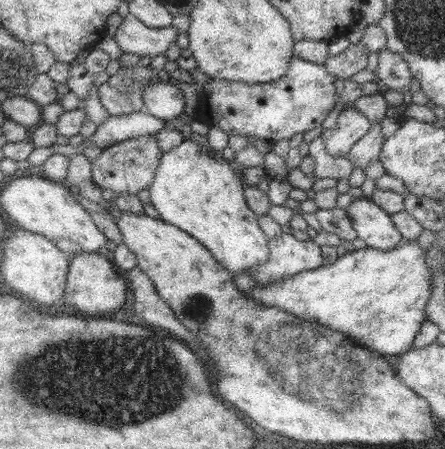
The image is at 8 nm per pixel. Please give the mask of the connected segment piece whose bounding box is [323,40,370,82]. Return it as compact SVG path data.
M360 40L350 44L340 54L330 55L323 65L328 72L336 74L338 79L346 82L351 76L366 68L369 52L370 48Z

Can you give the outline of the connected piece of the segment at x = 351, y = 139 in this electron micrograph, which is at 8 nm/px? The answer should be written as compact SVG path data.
M345 108L340 112L336 124L330 129L323 129L321 138L325 148L332 156L346 157L353 144L356 144L372 128L372 123L366 114L356 109Z

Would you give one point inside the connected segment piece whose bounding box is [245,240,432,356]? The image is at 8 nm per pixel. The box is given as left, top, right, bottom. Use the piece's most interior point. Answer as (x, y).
(377, 299)

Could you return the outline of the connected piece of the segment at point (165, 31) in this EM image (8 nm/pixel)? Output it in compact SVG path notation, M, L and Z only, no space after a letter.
M128 13L122 19L114 40L124 52L153 57L166 54L170 45L177 42L178 33L174 25L166 28L149 27Z

